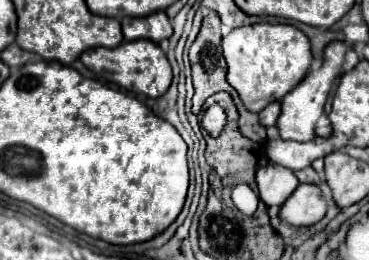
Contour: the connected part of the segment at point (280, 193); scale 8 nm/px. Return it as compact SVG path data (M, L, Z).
M284 166L260 168L260 172L256 172L256 182L260 198L266 202L266 206L282 206L300 184L294 172Z

